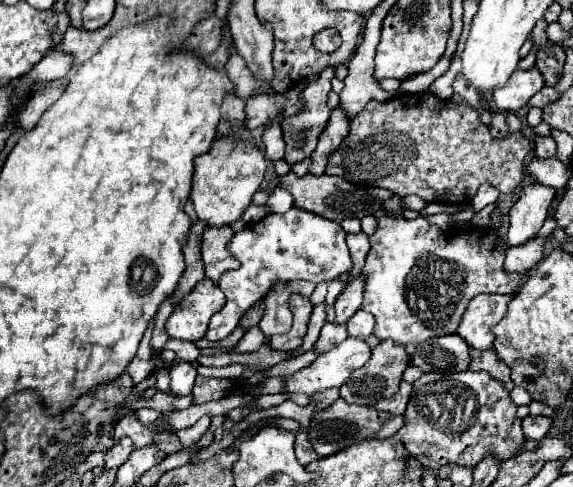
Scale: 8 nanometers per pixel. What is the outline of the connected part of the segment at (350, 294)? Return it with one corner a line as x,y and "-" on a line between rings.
358,274
354,280
350,280
346,284
346,288
342,290
342,294
336,298
334,302
334,310
336,310
336,322
346,322
362,304
364,298
364,276

